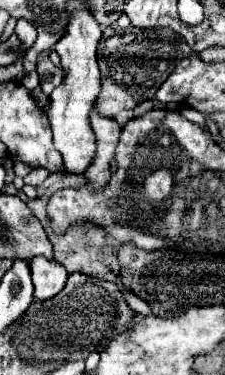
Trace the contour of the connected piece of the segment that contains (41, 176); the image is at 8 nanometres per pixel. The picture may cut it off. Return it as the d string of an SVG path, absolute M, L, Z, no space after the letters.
M34 167L34 169L24 177L24 181L26 181L26 183L32 183L32 185L40 185L48 175L50 175L48 169L44 169L44 167Z

